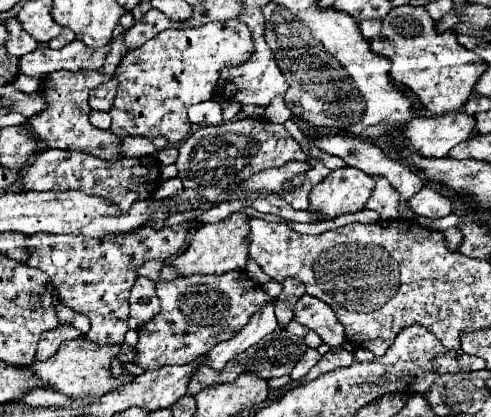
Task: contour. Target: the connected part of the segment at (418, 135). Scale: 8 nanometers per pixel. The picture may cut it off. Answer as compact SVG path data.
M451 112L443 116L419 116L403 128L405 144L429 158L447 156L451 148L471 138L475 118L465 112Z

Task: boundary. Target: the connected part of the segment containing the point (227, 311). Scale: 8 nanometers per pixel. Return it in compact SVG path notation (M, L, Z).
M239 270L227 272L223 276L189 276L187 280L159 282L157 296L161 300L161 310L155 318L151 318L139 328L139 342L135 346L135 362L145 370L161 368L165 364L195 362L199 356L207 354L215 344L231 340L231 336L247 324L247 318L253 316L263 304L267 304L267 300L271 300L271 296L267 296L259 284L255 284L249 276L245 278Z

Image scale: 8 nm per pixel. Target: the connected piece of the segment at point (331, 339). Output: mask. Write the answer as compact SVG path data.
M301 296L301 300L295 304L293 320L301 326L315 330L321 336L321 340L331 348L341 346L345 342L343 324L337 320L335 312L325 302L319 302L319 298L315 296Z

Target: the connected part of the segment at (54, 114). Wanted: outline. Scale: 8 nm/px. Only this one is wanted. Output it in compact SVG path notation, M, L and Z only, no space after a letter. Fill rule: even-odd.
M119 34L113 38L113 44L111 44L111 50L105 58L103 68L87 70L87 72L67 72L67 70L55 72L53 74L53 86L47 86L41 90L41 98L47 102L47 108L27 120L27 128L31 130L35 140L47 148L85 150L85 152L91 152L93 156L103 158L103 160L117 160L119 156L115 156L115 134L109 130L99 130L89 122L91 108L89 108L87 98L89 98L89 92L93 88L97 88L99 84L103 84L111 78L117 64L121 62L121 58L127 52L129 50L125 46L125 36ZM119 50L123 50L123 52L119 52Z

